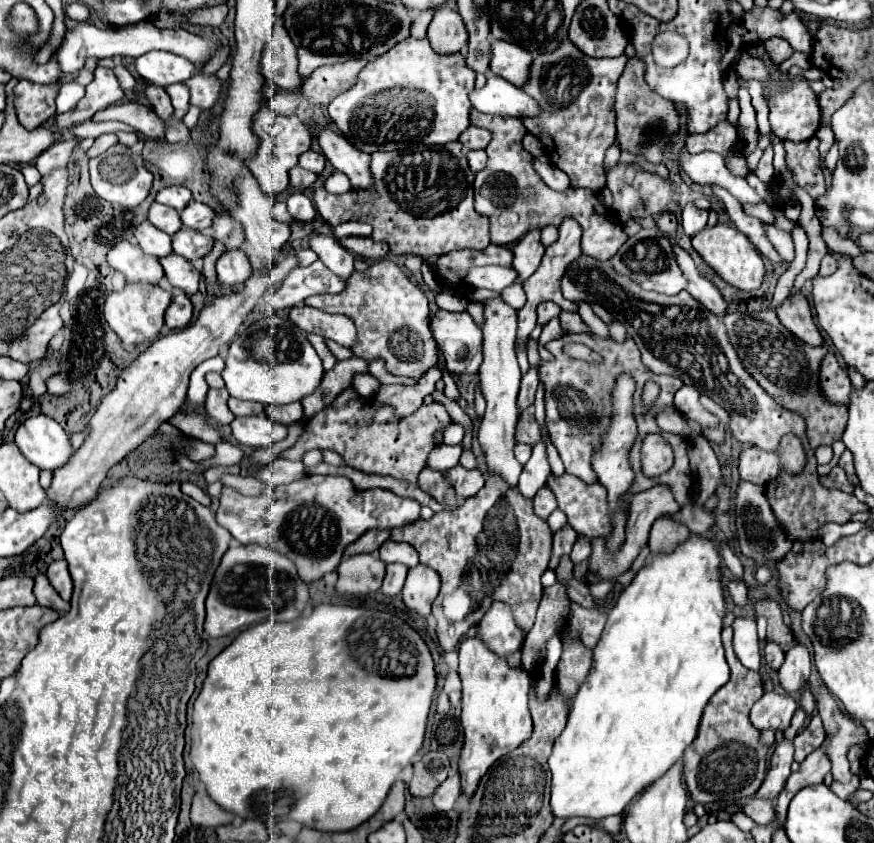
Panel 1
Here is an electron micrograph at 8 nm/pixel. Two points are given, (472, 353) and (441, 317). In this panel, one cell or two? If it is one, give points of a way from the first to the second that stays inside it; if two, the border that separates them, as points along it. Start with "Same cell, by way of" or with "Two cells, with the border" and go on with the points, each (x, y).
Same cell, by way of (472, 346)

